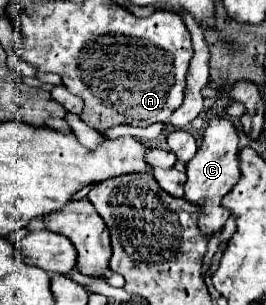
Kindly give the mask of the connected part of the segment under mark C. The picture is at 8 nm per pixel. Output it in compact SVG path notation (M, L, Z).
M214 118L206 130L204 130L204 140L202 146L198 148L196 156L188 162L186 166L188 180L184 184L184 198L188 202L194 202L200 208L200 218L198 226L206 236L214 236L220 232L230 216L226 208L220 206L222 198L228 194L228 190L234 188L234 182L240 178L240 168L238 168L238 130L236 126L226 120L226 118Z

